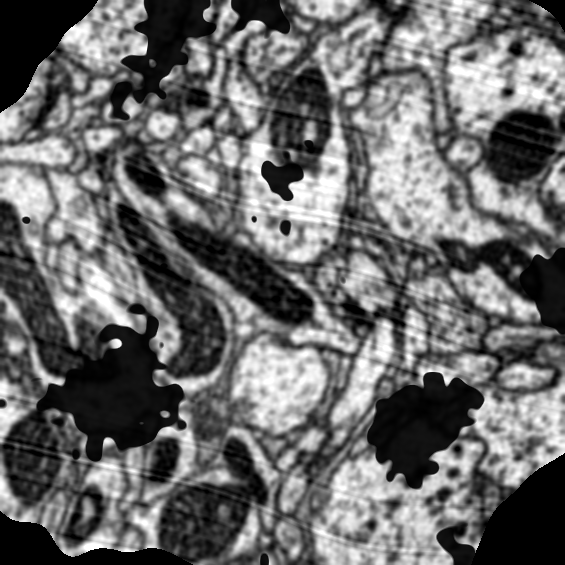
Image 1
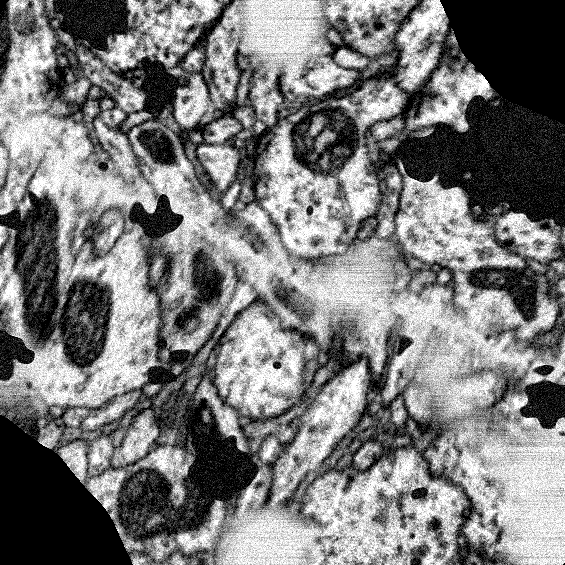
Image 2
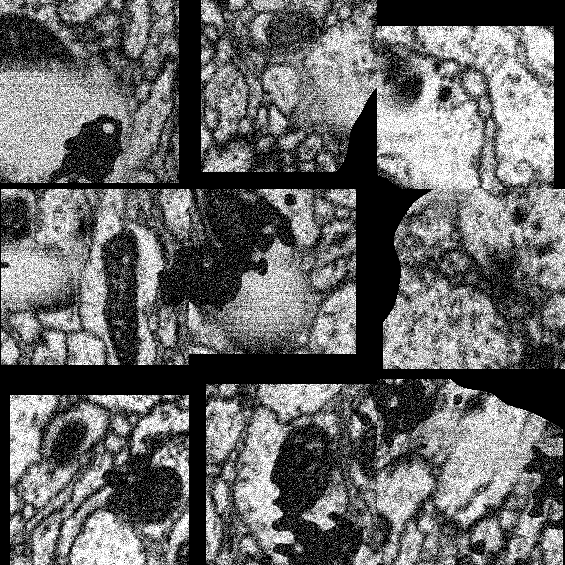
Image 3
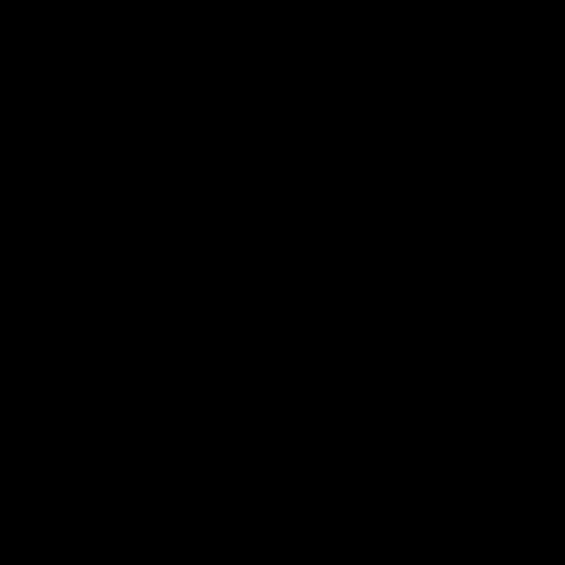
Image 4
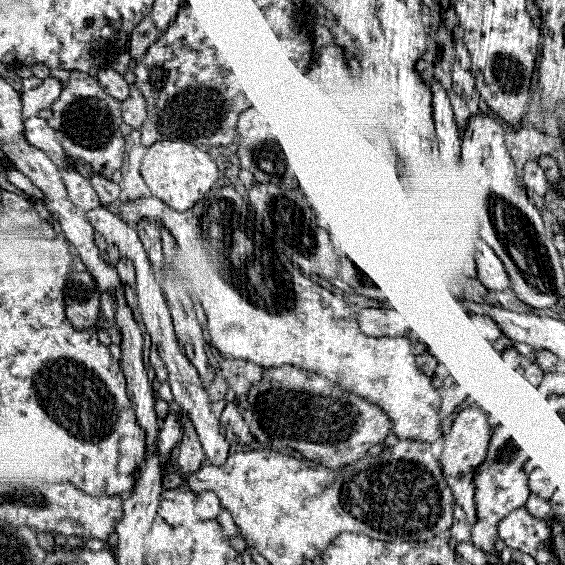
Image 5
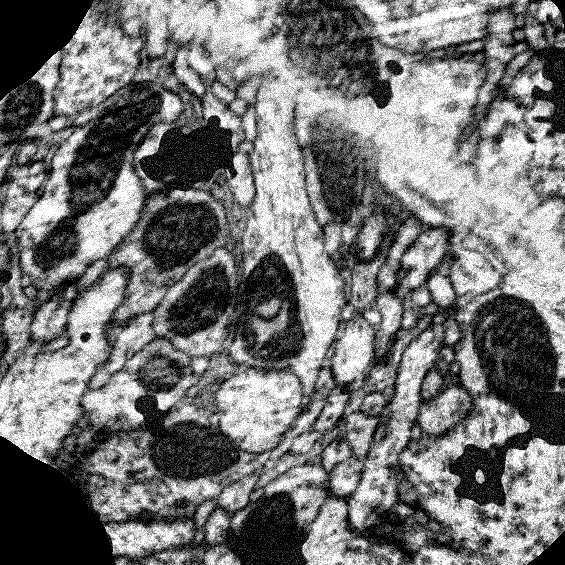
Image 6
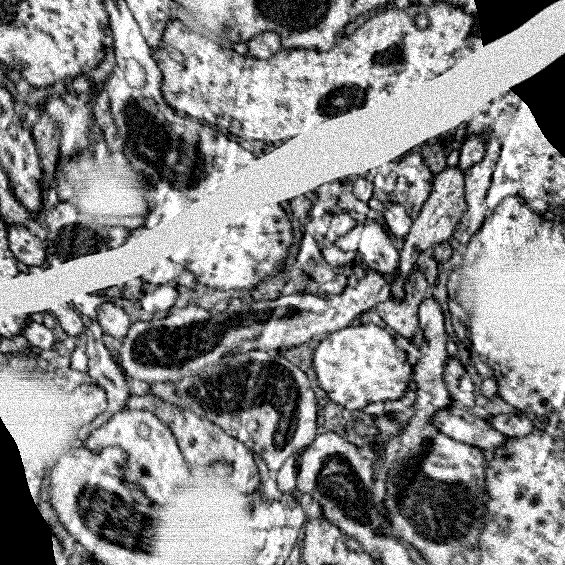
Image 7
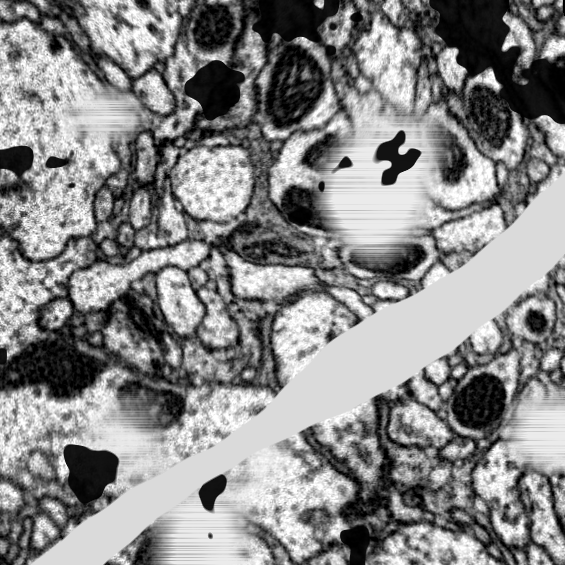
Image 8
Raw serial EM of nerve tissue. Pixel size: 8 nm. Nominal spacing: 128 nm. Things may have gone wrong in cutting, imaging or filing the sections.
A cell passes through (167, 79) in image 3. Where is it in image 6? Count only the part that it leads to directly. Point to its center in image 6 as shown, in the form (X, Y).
(420, 259)

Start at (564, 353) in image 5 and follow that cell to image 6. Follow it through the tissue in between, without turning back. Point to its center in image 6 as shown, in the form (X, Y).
(191, 78)

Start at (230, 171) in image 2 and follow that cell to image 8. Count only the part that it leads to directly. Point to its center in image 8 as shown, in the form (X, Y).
(386, 290)

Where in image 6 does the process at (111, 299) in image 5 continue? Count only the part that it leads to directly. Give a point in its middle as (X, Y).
(431, 386)

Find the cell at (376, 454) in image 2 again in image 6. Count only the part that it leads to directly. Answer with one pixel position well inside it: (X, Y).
(344, 478)

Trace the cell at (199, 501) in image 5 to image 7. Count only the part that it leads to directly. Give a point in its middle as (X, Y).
(261, 47)

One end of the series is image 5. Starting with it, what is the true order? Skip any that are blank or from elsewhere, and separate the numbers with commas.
5, 6, 3, 8, 7, 1, 2

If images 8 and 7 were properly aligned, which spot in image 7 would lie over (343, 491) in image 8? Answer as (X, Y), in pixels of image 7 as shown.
(158, 90)

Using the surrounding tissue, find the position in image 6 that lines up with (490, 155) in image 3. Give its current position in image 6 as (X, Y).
(486, 99)

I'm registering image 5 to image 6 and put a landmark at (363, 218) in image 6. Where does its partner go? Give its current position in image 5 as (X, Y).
(245, 412)

